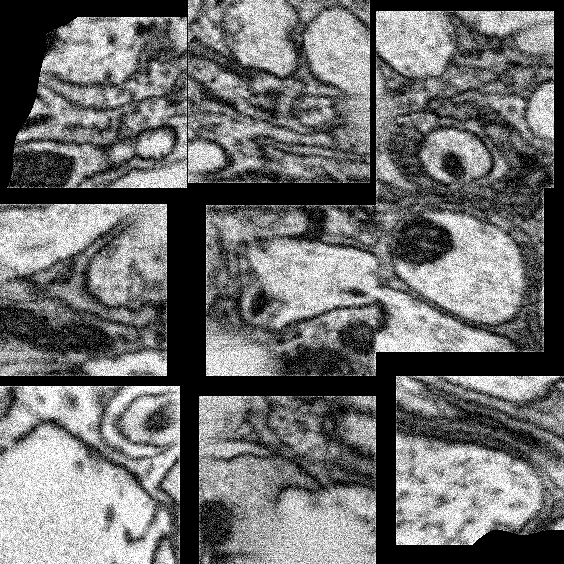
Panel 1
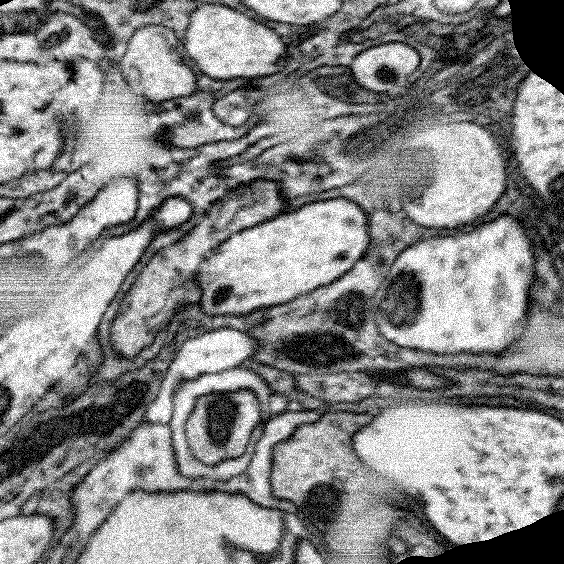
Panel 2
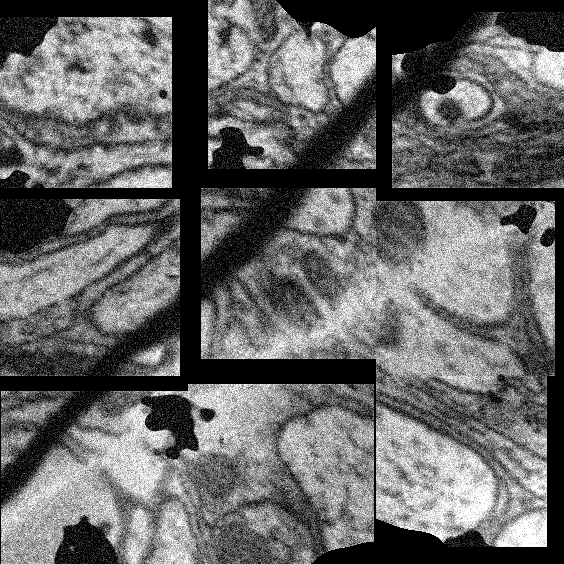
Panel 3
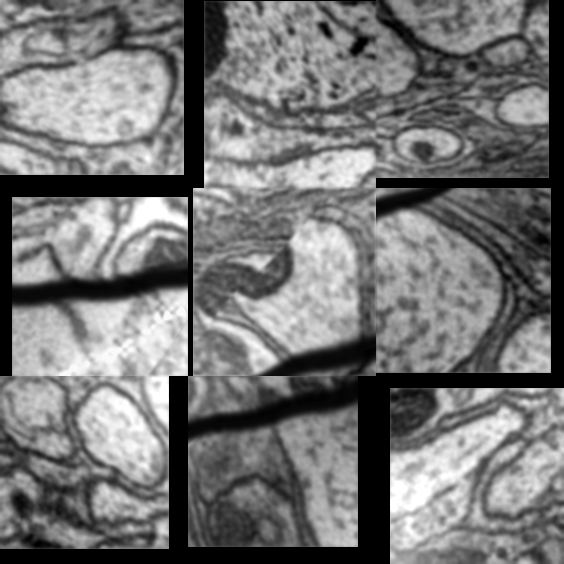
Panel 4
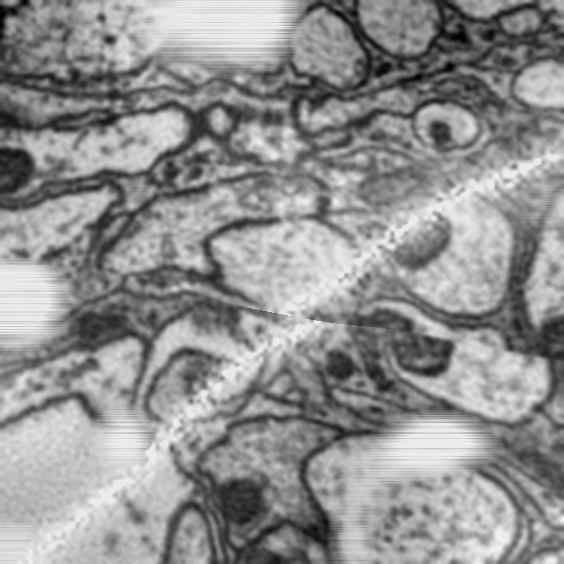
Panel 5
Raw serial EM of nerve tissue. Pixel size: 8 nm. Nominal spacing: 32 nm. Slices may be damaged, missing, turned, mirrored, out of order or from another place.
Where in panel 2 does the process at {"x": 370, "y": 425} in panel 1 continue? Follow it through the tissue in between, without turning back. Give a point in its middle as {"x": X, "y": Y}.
{"x": 424, "y": 379}

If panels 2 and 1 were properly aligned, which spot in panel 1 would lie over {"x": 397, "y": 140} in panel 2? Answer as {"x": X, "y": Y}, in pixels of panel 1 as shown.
{"x": 417, "y": 202}

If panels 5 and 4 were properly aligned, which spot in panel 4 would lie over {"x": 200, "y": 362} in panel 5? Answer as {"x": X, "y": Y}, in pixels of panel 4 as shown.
{"x": 175, "y": 231}

